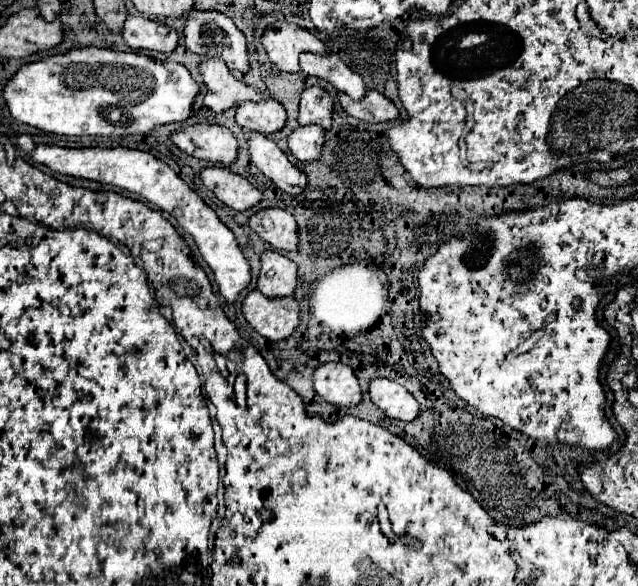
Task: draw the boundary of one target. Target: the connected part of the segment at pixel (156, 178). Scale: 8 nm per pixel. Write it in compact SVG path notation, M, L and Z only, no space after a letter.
M37 144L29 152L31 160L45 164L53 172L75 176L75 178L87 178L97 180L103 184L111 184L123 190L129 190L133 194L139 194L147 202L155 204L157 208L169 212L173 218L177 218L179 226L193 236L199 254L209 264L209 268L215 274L215 282L219 286L221 296L227 302L235 302L239 292L247 288L251 282L251 268L243 256L243 252L237 246L237 240L233 232L219 220L219 216L159 158L155 158L149 152L143 150L131 150L131 148L63 148L55 144Z

